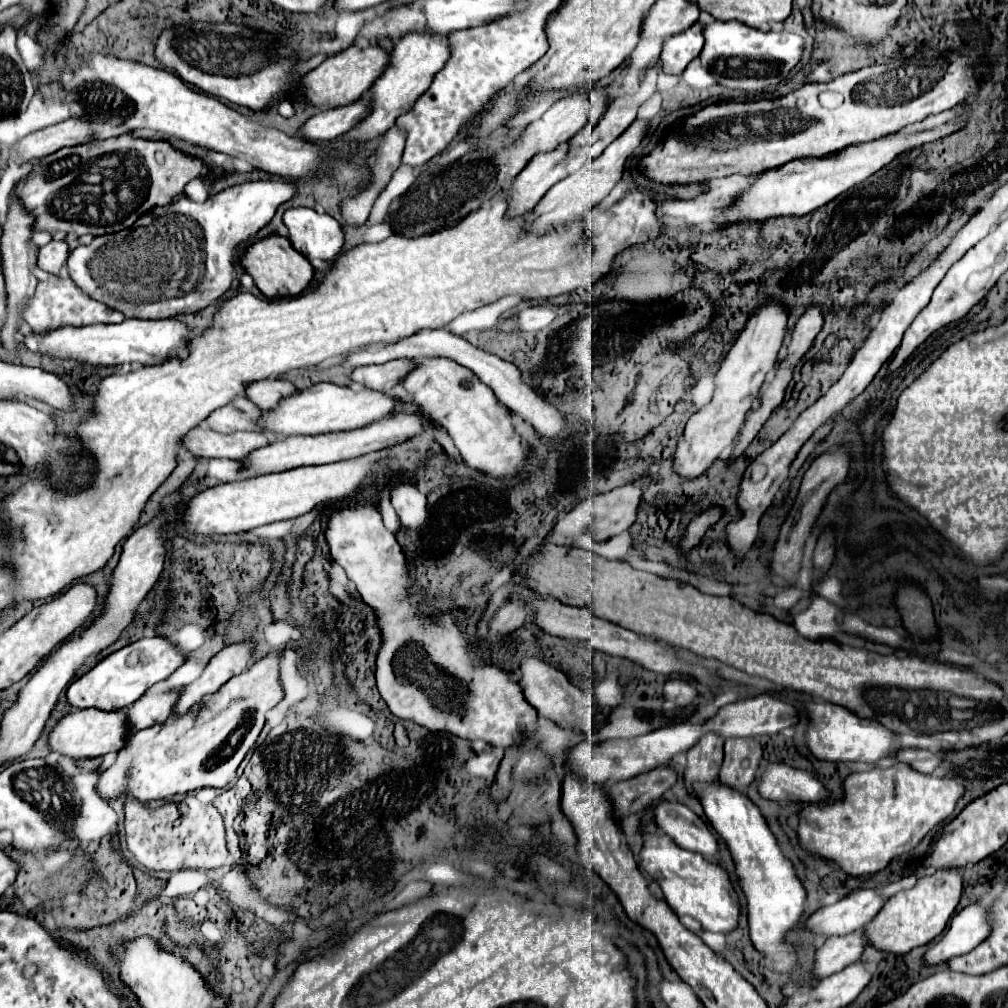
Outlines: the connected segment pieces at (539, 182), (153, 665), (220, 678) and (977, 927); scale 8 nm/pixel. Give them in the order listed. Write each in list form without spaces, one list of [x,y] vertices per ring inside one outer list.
[[[560,144],[556,150],[540,152],[534,156],[528,166],[516,176],[510,186],[510,216],[526,214],[534,208],[534,204],[558,182],[566,172],[568,162],[568,144]]]
[[[162,636],[142,638],[134,644],[120,648],[118,652],[112,652],[102,662],[98,662],[90,672],[74,680],[66,692],[68,702],[76,708],[94,706],[98,710],[108,710],[108,712],[120,710],[124,706],[134,704],[150,686],[174,674],[184,664],[184,658],[186,654],[180,652],[170,640]]]
[[[244,640],[244,642],[222,648],[208,662],[202,676],[184,688],[178,704],[174,706],[174,712],[178,712],[178,714],[188,712],[190,706],[200,702],[204,696],[214,694],[232,676],[244,672],[254,662],[254,656],[252,656],[254,650],[256,650],[256,644],[252,640]]]
[[[972,904],[952,916],[950,926],[944,932],[944,936],[940,938],[940,942],[934,944],[924,954],[924,962],[940,964],[940,962],[948,962],[954,956],[968,954],[982,940],[986,940],[986,936],[990,936],[990,932],[992,932],[992,926],[990,926],[988,906]]]

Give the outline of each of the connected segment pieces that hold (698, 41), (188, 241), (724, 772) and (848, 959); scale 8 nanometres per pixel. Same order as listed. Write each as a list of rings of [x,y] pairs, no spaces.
[[[696,22],[686,32],[680,32],[678,36],[672,36],[664,42],[662,56],[660,56],[660,60],[664,62],[664,72],[682,74],[684,68],[700,54],[704,46],[702,26],[704,24]]]
[[[280,180],[266,182],[246,182],[222,190],[210,196],[206,202],[198,204],[190,198],[180,198],[178,202],[146,212],[132,228],[114,234],[104,234],[92,240],[88,246],[78,246],[68,258],[68,276],[86,292],[86,296],[106,304],[112,310],[122,312],[126,318],[172,318],[180,314],[194,314],[214,304],[234,280],[234,258],[236,248],[264,228],[276,208],[288,202],[296,194],[296,186]]]
[[[726,738],[724,762],[720,768],[722,784],[744,792],[758,772],[762,746],[758,738]]]
[[[864,930],[846,936],[830,936],[814,956],[814,976],[824,978],[858,962],[866,946],[868,940]]]

